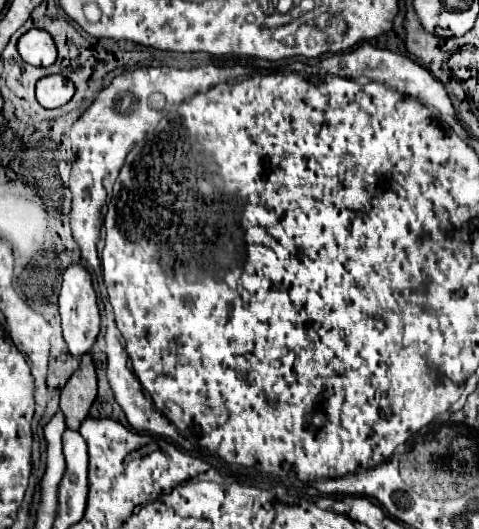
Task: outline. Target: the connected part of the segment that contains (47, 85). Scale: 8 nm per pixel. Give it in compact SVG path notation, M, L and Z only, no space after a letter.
M48 75L36 83L36 99L46 109L66 105L74 95L74 83L62 75Z

